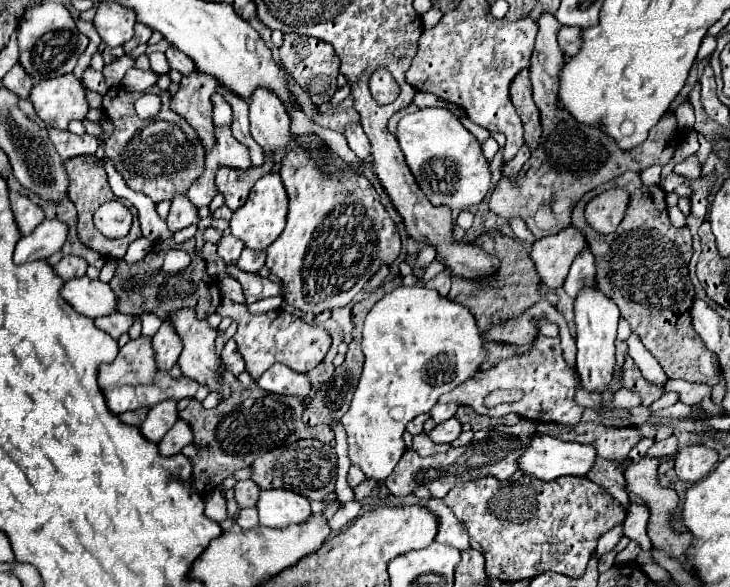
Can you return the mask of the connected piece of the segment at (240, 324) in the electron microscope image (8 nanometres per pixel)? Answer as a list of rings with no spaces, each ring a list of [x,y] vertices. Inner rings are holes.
[[[223,299],[223,303],[219,305],[217,311],[219,311],[219,315],[227,315],[237,321],[237,333],[233,339],[245,359],[249,375],[255,379],[259,379],[263,375],[263,371],[267,371],[277,361],[285,363],[287,367],[291,367],[295,371],[309,371],[323,361],[323,357],[327,355],[327,351],[331,347],[331,337],[325,329],[307,325],[303,319],[299,319],[291,313],[285,313],[283,309],[253,315],[247,311],[247,307],[243,307],[243,305],[235,307],[233,303]]]

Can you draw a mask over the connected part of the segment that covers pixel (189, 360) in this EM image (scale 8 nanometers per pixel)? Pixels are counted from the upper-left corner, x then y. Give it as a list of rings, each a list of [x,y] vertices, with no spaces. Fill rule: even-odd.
[[[193,307],[179,309],[179,311],[175,311],[175,313],[169,313],[167,317],[169,317],[167,321],[173,325],[173,329],[177,331],[177,335],[179,335],[181,341],[183,341],[183,353],[181,353],[181,363],[179,363],[183,375],[187,375],[187,377],[191,377],[191,379],[195,379],[195,381],[199,381],[199,383],[207,383],[211,391],[213,391],[213,389],[219,391],[221,399],[225,399],[225,397],[229,395],[229,387],[225,387],[225,385],[221,383],[221,379],[215,377],[215,371],[217,371],[217,367],[221,365],[221,359],[215,355],[217,329],[209,327],[207,321],[197,319]]]

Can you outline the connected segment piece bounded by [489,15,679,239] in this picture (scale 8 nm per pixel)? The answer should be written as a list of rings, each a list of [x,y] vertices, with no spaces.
[[[541,15],[541,21],[537,25],[539,25],[539,33],[531,57],[529,75],[533,83],[533,99],[541,111],[543,133],[539,139],[539,147],[531,153],[529,161],[523,165],[519,173],[521,177],[515,179],[501,177],[501,181],[491,193],[489,207],[491,211],[495,211],[505,219],[511,219],[515,215],[523,217],[531,233],[537,239],[541,239],[571,225],[569,213],[573,205],[583,197],[583,193],[623,175],[625,171],[639,173],[651,165],[661,165],[661,167],[667,165],[677,151],[679,129],[677,129],[675,113],[667,111],[661,117],[661,121],[649,131],[645,143],[625,151],[619,149],[617,141],[613,141],[613,137],[607,135],[603,129],[575,121],[571,113],[567,113],[557,105],[559,73],[565,65],[565,53],[557,43],[557,31],[561,29],[561,23],[553,15]]]

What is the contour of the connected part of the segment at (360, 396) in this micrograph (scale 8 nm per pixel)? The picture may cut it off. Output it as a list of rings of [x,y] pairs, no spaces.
[[[397,287],[387,293],[381,301],[373,305],[363,327],[363,353],[365,367],[357,383],[349,411],[343,415],[341,423],[349,437],[349,459],[353,465],[361,467],[367,477],[379,479],[379,496],[387,500],[388,489],[385,477],[395,469],[401,455],[405,453],[403,433],[405,425],[419,413],[429,413],[429,409],[439,401],[443,393],[453,391],[463,381],[471,379],[487,357],[483,331],[477,327],[477,319],[465,305],[457,305],[449,297],[441,297],[437,291],[427,287]]]

